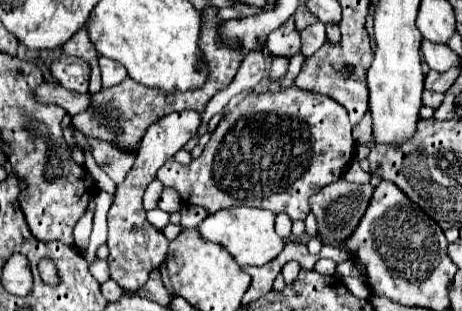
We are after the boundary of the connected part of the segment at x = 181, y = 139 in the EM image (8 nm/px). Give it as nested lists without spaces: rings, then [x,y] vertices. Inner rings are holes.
[[[183,110],[183,112],[173,112],[161,118],[159,122],[155,122],[153,126],[149,126],[137,150],[133,168],[129,170],[127,178],[121,184],[117,184],[115,200],[109,210],[109,238],[107,238],[109,258],[107,262],[111,268],[111,278],[129,292],[137,292],[147,282],[149,272],[159,268],[167,252],[167,238],[163,236],[163,232],[159,232],[145,220],[145,210],[141,204],[143,192],[147,184],[155,178],[157,170],[165,164],[165,160],[169,160],[177,150],[181,150],[195,136],[199,124],[201,124],[201,116],[197,112]]]

